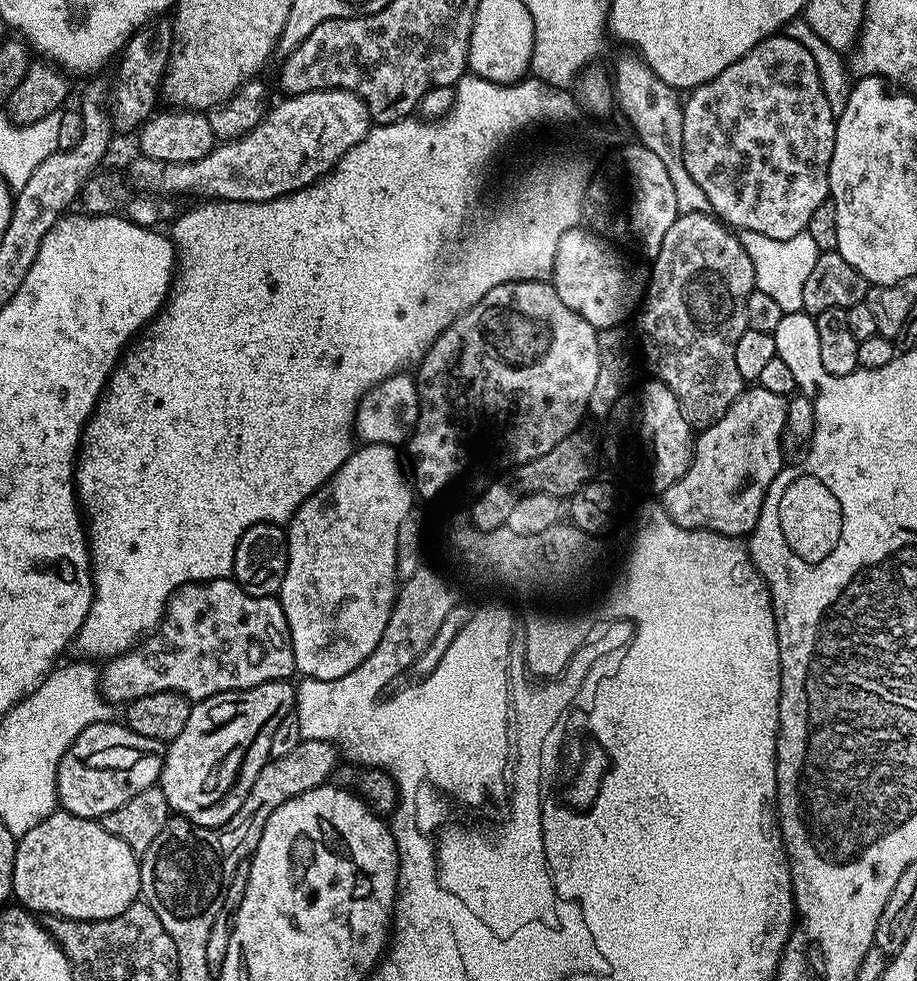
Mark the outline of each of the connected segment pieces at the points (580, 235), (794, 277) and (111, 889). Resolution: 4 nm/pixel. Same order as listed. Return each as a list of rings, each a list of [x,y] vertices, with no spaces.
[[[577,226],[562,236],[558,254],[554,254],[550,283],[558,298],[597,330],[623,325],[642,300],[642,284],[628,273],[623,258],[612,248],[615,247],[604,237],[587,227]]]
[[[806,230],[789,240],[766,238],[757,232],[743,232],[739,237],[755,268],[757,291],[773,298],[785,314],[801,311],[804,307],[802,287],[821,254],[814,238],[811,238]]]
[[[63,810],[49,812],[16,841],[12,896],[33,914],[65,916],[75,920],[105,920],[122,914],[140,896],[140,862],[126,842],[114,838],[96,820],[87,820]]]

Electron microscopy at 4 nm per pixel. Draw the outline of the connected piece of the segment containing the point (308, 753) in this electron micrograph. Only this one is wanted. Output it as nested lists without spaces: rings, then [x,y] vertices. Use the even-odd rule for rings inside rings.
[[[301,739],[299,746],[290,750],[286,758],[269,759],[268,763],[262,766],[250,794],[246,794],[246,802],[242,802],[242,806],[238,806],[236,811],[238,814],[258,814],[258,816],[250,816],[252,820],[256,818],[256,826],[252,828],[256,828],[254,834],[257,840],[262,838],[262,830],[266,822],[270,822],[270,814],[274,814],[274,810],[278,810],[282,802],[289,800],[291,796],[306,794],[306,790],[323,788],[331,781],[328,779],[336,768],[336,752],[338,752],[337,745],[331,740]],[[246,803],[250,804],[250,810],[246,810]],[[260,816],[262,820],[258,820]]]

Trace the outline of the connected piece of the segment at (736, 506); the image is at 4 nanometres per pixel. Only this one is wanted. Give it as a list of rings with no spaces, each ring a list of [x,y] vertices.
[[[752,386],[741,392],[740,397],[730,406],[730,410],[726,410],[726,414],[722,418],[718,418],[718,422],[714,422],[709,428],[703,429],[703,431],[695,437],[694,447],[692,449],[692,461],[686,470],[686,474],[682,474],[679,482],[671,484],[671,486],[662,493],[662,506],[670,514],[672,521],[683,528],[702,528],[710,532],[720,532],[724,536],[744,538],[751,534],[752,531],[756,529],[756,523],[762,514],[762,506],[764,505],[766,494],[770,490],[774,478],[786,464],[786,457],[782,445],[784,443],[784,427],[786,426],[786,420],[788,418],[789,407],[789,401],[785,399],[785,397],[779,396],[778,394],[770,394],[770,390],[762,387]]]

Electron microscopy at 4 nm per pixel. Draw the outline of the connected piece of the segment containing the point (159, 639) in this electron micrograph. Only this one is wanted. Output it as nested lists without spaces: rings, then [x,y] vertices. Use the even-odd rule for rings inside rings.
[[[231,578],[180,588],[168,601],[158,631],[144,643],[105,663],[108,665],[102,668],[102,690],[109,701],[131,702],[155,692],[181,692],[189,701],[199,702],[207,696],[217,696],[219,692],[253,688],[271,680],[288,680],[296,672],[292,639],[279,599],[246,594]]]

